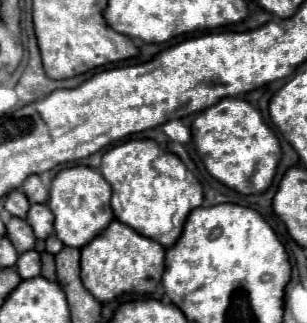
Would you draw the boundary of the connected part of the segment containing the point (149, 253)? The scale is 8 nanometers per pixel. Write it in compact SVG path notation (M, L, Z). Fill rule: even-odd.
M112 219L112 223L98 233L82 249L82 283L100 301L108 303L122 293L152 293L164 273L164 247L148 237L142 237L132 227Z

